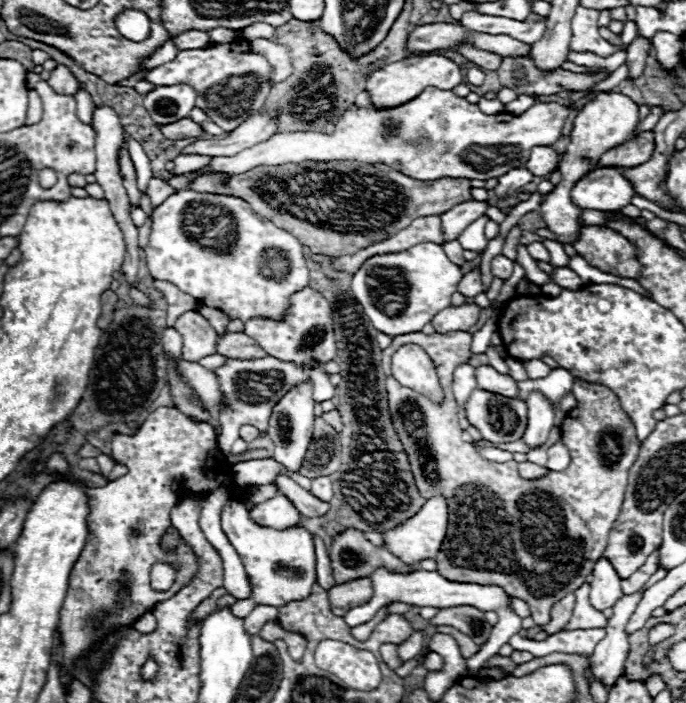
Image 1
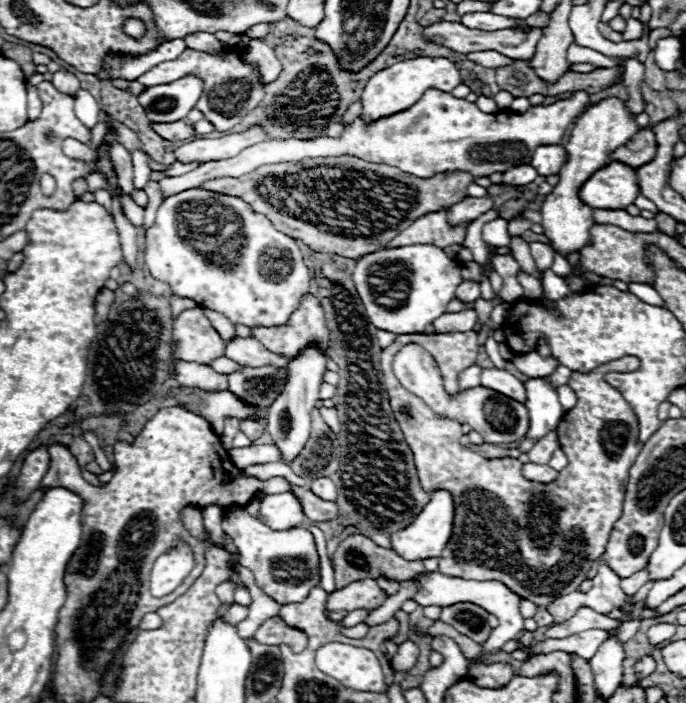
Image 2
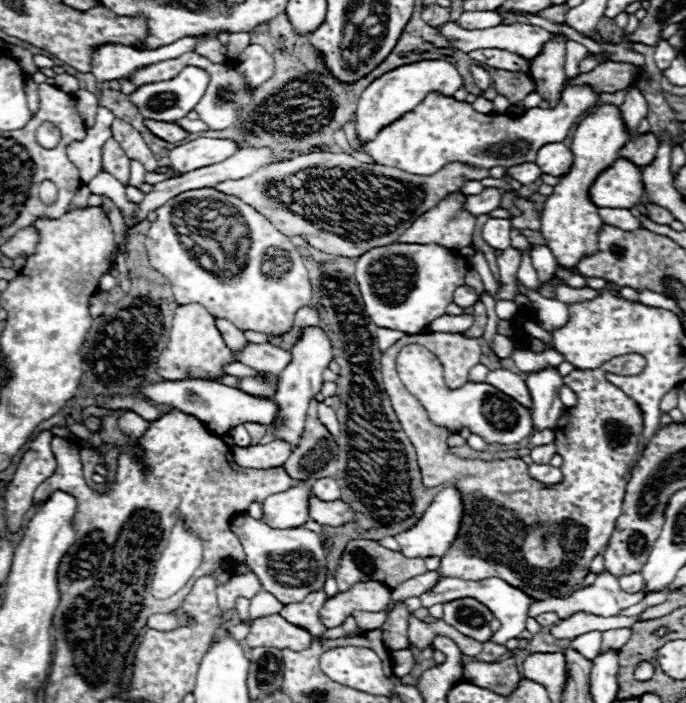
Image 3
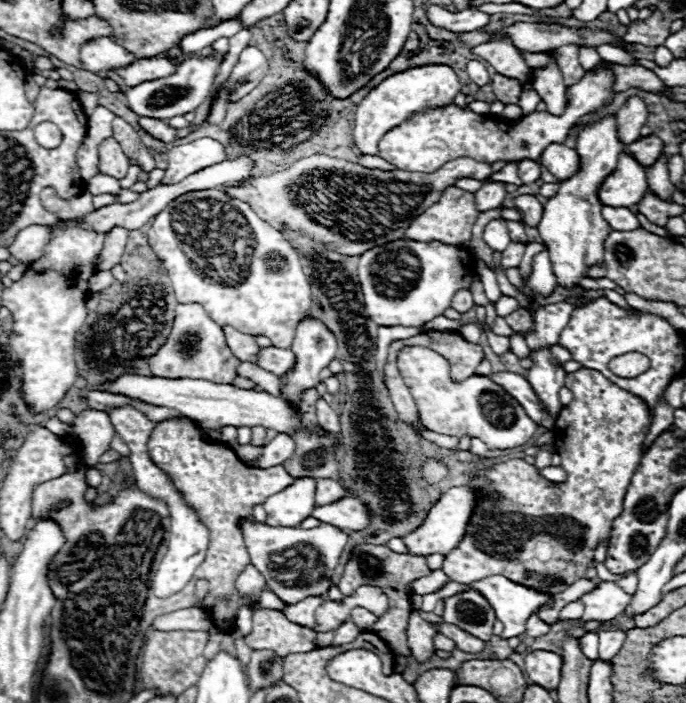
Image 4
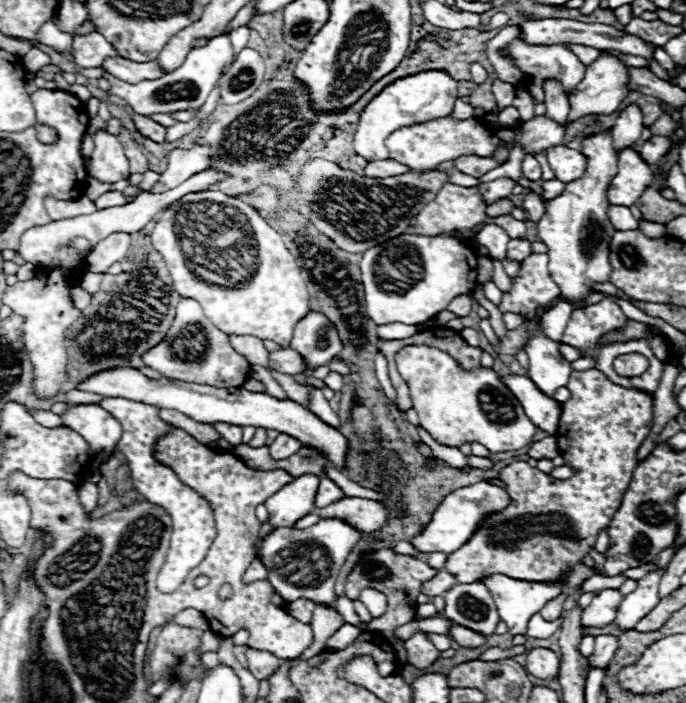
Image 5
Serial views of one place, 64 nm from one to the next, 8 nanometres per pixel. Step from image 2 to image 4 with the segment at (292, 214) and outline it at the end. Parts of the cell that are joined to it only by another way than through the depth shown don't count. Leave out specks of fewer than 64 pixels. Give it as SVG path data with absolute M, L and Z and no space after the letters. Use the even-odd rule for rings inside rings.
M318 154L298 160L288 170L258 176L240 186L222 186L222 190L250 204L250 208L274 228L298 230L322 242L332 252L360 256L378 244L402 238L412 220L430 208L430 204L436 204L442 192L458 178L486 180L490 174L490 164L470 158L456 158L432 174L422 174L406 170L370 170L342 158Z

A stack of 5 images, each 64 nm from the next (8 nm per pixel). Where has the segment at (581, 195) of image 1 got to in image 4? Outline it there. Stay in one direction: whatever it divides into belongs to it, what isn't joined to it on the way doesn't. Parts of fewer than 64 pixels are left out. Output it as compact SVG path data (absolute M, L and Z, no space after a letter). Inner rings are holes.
M624 154L618 160L618 168L598 188L600 202L614 208L630 208L642 200L648 190L646 170L632 156Z

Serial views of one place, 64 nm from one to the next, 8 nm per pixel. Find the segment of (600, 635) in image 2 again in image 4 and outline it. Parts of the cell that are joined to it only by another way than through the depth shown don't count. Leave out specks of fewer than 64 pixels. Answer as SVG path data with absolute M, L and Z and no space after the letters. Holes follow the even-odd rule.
M596 632L584 634L584 636L578 640L578 644L580 644L580 650L582 650L582 654L584 654L586 658L590 658L590 660L596 660L596 658L598 658L598 634L596 634Z

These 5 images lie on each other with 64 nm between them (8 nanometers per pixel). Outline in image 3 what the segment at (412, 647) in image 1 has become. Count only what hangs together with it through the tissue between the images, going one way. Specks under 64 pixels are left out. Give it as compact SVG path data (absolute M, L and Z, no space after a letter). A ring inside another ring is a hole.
M411 647L406 648L406 650L394 650L390 652L390 656L392 656L392 668L394 668L394 674L396 676L406 676L410 670L412 670L412 666L414 666L414 652Z

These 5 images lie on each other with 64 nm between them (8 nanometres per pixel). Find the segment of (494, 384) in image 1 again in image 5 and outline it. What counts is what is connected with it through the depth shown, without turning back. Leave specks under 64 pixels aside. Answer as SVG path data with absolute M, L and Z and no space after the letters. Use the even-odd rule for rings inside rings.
M510 374L510 376L500 376L500 380L506 384L506 388L510 388L510 392L514 392L514 396L520 400L526 416L530 416L530 420L544 432L548 434L556 434L558 430L558 420L560 420L560 404L548 396L544 396L534 382L528 380L528 376L518 376L518 374Z

